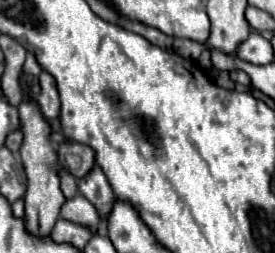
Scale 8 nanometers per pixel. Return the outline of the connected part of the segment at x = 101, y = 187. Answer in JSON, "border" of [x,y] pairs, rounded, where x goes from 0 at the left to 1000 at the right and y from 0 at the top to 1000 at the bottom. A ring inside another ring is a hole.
{"border":[[[342,656],[305,704],[284,711],[284,743],[291,743],[291,767],[313,791],[327,791],[327,806],[342,806],[342,822],[356,822],[364,870],[385,877],[385,854],[400,846],[400,822],[415,814],[422,775],[407,759],[371,664]]]}

